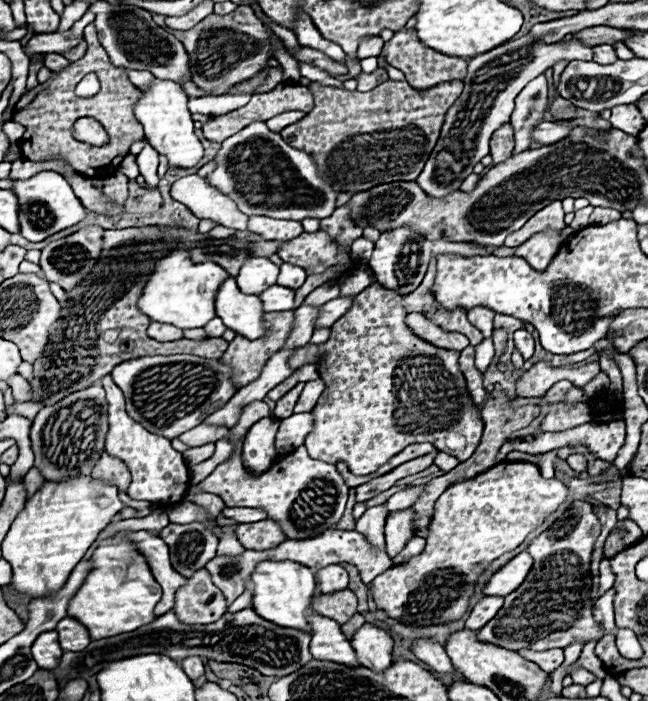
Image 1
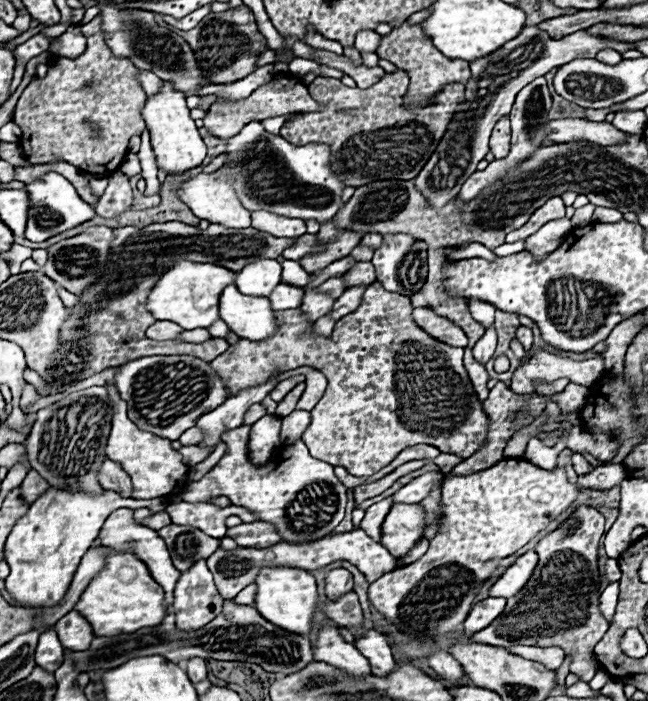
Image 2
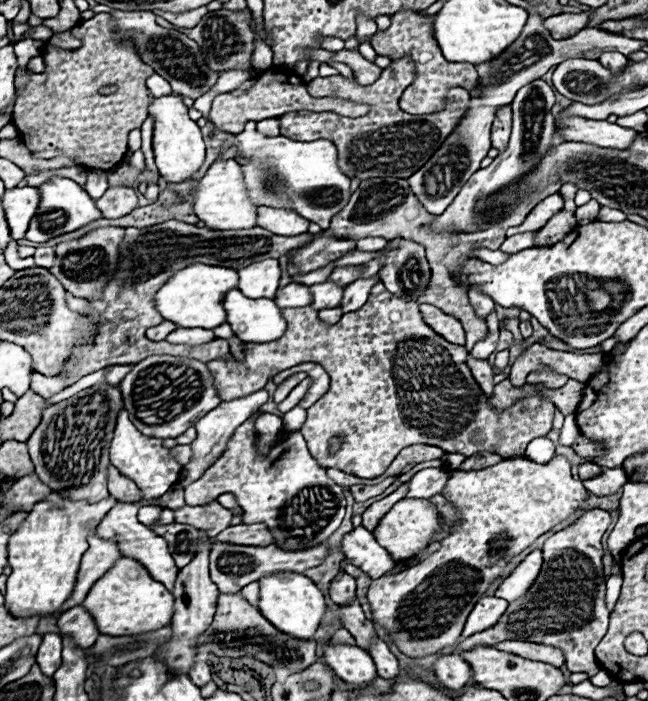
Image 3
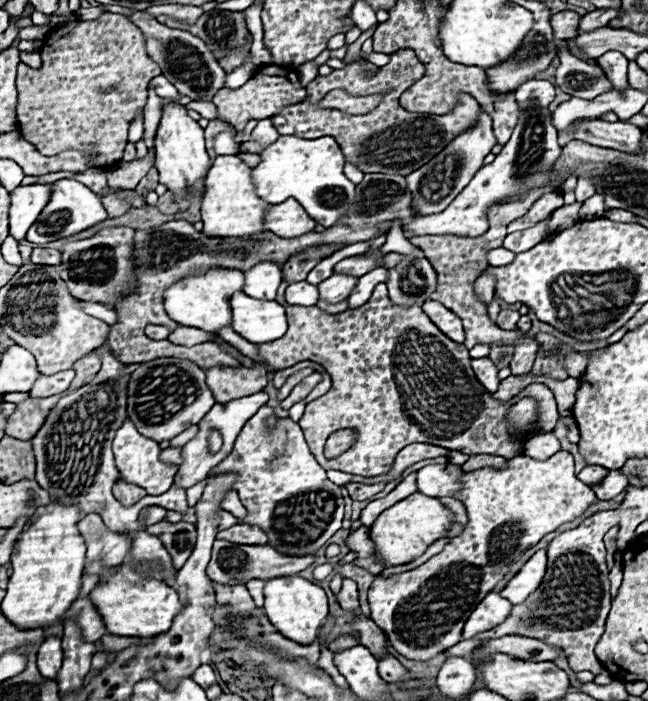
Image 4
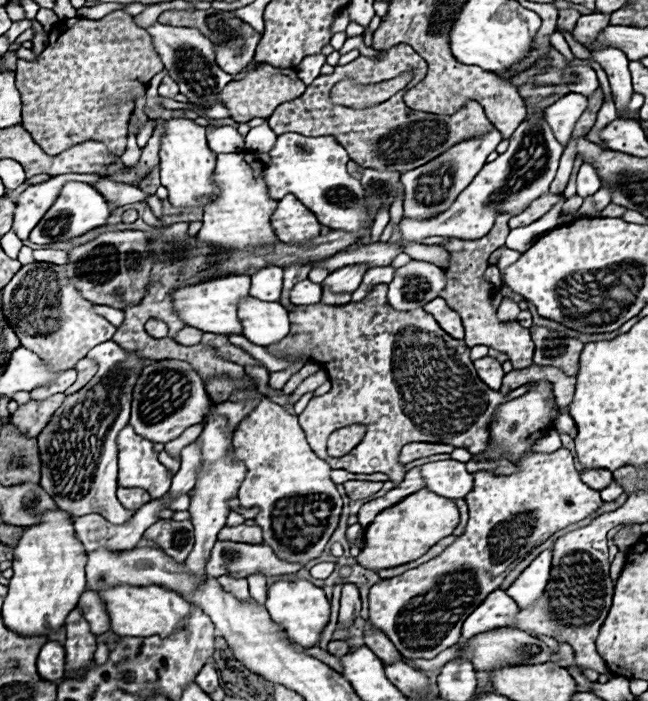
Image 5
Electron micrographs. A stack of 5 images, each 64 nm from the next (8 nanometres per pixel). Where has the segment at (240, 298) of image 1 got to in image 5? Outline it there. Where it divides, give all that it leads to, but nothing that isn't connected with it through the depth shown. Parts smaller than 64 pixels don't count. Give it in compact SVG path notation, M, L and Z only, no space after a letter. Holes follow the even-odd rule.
M242 298L238 302L238 318L242 322L242 334L258 346L270 346L278 340L282 340L290 332L290 322L288 322L288 310L280 302L262 302L258 298Z

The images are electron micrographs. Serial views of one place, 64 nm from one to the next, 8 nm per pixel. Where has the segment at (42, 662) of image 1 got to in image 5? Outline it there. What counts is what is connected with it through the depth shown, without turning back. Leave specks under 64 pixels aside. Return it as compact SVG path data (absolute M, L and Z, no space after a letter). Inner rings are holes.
M46 642L38 656L38 672L48 682L60 682L64 676L64 648L60 642Z

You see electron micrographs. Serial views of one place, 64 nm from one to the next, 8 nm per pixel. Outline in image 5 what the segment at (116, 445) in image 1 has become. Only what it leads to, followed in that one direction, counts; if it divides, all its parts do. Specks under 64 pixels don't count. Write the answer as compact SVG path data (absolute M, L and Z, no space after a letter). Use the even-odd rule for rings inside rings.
M124 426L118 434L118 484L126 488L142 488L148 490L152 498L160 498L170 490L172 472L158 462L158 452L154 450L154 442L140 438L132 426Z

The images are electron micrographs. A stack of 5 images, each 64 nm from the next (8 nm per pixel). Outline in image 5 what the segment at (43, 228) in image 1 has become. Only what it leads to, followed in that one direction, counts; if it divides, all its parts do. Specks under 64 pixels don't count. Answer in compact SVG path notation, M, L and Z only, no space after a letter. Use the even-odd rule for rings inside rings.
M66 182L62 186L56 202L42 216L38 226L30 232L28 240L34 244L50 244L50 242L60 242L60 240L70 240L70 238L86 234L92 228L106 224L108 216L110 216L110 210L106 206L106 198L96 188L92 188L90 184L84 184L84 182Z

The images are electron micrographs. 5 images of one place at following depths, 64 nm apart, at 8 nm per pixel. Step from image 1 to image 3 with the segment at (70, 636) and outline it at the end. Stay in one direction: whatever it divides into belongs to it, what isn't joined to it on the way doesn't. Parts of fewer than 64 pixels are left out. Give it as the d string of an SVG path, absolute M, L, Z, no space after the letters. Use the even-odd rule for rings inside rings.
M82 606L66 610L66 614L58 618L58 628L60 636L70 636L80 648L90 648L98 638L98 628L92 616Z

